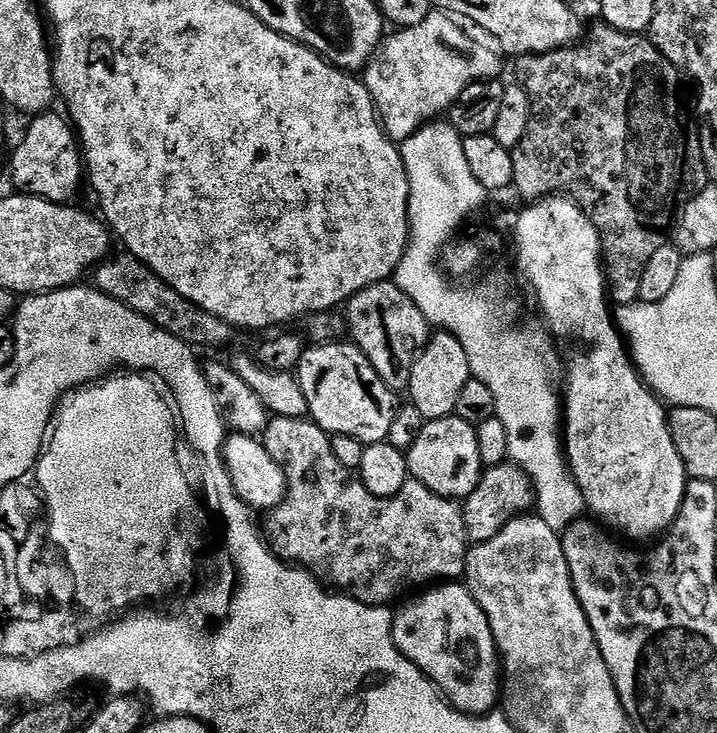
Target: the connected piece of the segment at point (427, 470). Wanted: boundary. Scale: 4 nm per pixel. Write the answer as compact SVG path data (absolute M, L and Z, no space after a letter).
M455 414L427 421L422 434L418 434L418 442L414 442L406 455L411 479L422 482L434 490L434 494L445 496L447 500L467 500L470 494L474 494L482 475L476 429Z

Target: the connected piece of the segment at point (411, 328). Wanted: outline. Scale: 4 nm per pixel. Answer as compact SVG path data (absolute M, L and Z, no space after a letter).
M388 278L381 279L378 284L366 286L361 292L354 294L346 302L347 308L346 328L349 333L352 331L351 343L360 348L362 354L366 354L370 366L378 370L378 378L386 382L388 389L397 394L407 393L410 386L410 370L414 370L416 356L424 349L430 335L430 325L422 310L418 310L414 301Z

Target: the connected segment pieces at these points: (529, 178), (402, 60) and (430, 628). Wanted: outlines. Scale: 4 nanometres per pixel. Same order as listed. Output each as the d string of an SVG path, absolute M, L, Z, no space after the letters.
M599 26L592 32L588 41L577 43L567 48L556 48L553 52L541 52L519 57L516 68L519 83L523 84L526 94L530 94L532 113L530 126L526 126L526 138L512 149L514 178L512 188L521 196L521 201L542 200L546 196L567 194L591 216L604 247L604 266L608 277L608 287L613 301L617 305L634 304L640 300L642 274L646 264L663 244L669 243L674 221L678 216L676 195L680 192L680 179L684 176L684 159L688 156L688 115L694 112L694 104L688 101L688 92L684 89L685 73L674 67L668 59L657 50L655 43L647 35L620 32L616 28Z
M433 10L418 26L393 33L376 49L362 72L389 140L409 140L419 128L443 117L469 88L477 82L495 81L504 68L500 43L489 32L471 22L463 24L443 10Z
M444 582L413 595L404 603L399 605L400 612L398 608L392 622L392 637L401 654L422 669L440 689L444 699L459 712L482 716L493 711L502 696L502 661L496 651L496 639L490 630L490 622L486 614L482 614L482 606L478 606L472 593L463 583Z

